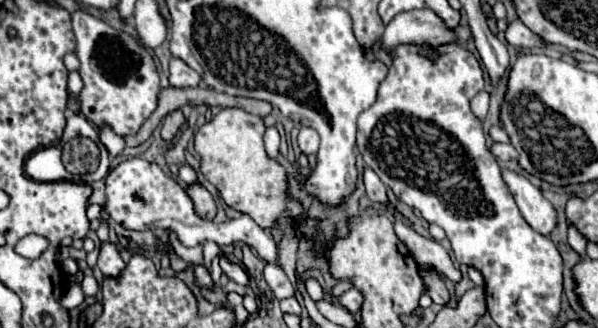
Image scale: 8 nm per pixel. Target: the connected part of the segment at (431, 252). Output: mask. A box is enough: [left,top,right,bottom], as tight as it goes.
[394,222,462,282]

